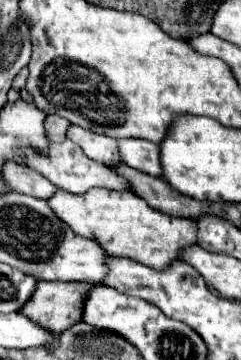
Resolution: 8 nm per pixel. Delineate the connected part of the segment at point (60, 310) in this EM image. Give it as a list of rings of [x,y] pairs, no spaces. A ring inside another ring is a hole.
[[[40,281],[36,287],[36,295],[24,307],[24,315],[28,315],[36,323],[44,323],[44,327],[52,327],[58,335],[72,325],[82,321],[84,301],[88,299],[90,289],[96,283],[78,281],[78,283],[60,283],[60,281]]]

